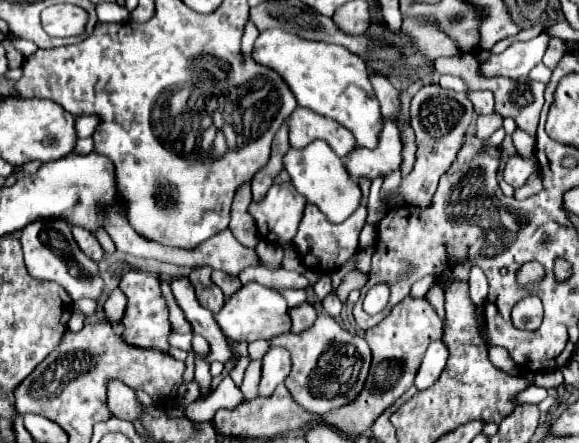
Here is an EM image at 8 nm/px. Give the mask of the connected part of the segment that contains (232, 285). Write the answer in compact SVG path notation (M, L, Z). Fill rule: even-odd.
M220 271L212 273L212 281L222 289L222 293L226 295L226 299L232 297L232 293L236 293L242 287L242 283L240 283L238 277L232 277L232 275L226 275L226 273L220 273Z

